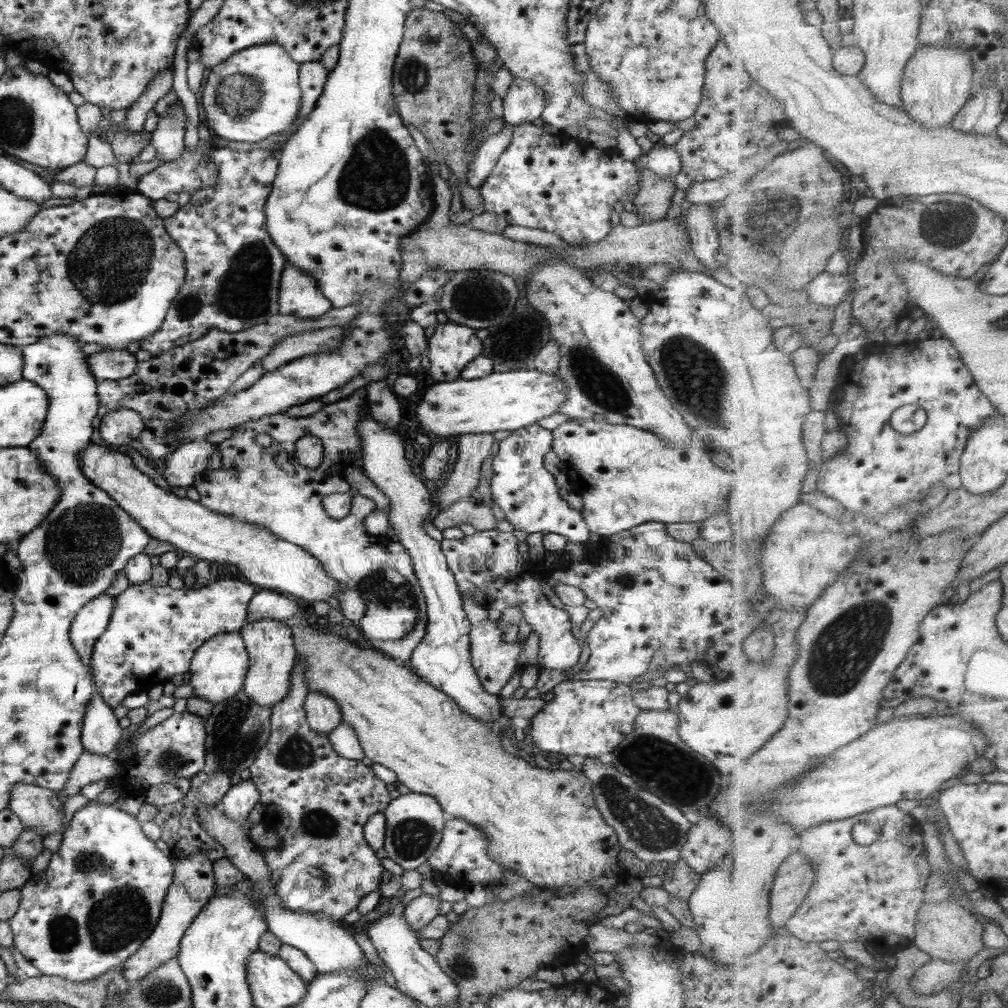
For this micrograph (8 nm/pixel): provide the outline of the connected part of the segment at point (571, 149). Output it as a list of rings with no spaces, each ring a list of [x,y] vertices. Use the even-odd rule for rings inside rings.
[[[523,123],[513,127],[513,138],[510,142],[510,146],[502,152],[502,156],[499,157],[493,171],[490,176],[483,181],[479,186],[479,194],[483,199],[484,211],[486,213],[498,214],[506,218],[508,225],[512,226],[524,226],[525,228],[538,228],[538,230],[544,230],[559,236],[564,242],[570,245],[581,245],[584,243],[597,243],[601,241],[611,231],[611,212],[613,205],[616,202],[622,201],[623,204],[630,207],[635,195],[629,194],[632,186],[639,184],[639,174],[637,173],[637,166],[634,162],[624,160],[621,154],[616,149],[598,149],[594,148],[594,144],[588,142],[579,142],[579,140],[573,140],[568,138],[566,133],[552,134],[544,131],[543,128],[538,128],[532,123]]]

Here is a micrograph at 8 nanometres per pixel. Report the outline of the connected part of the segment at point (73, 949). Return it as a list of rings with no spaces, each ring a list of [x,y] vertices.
[[[97,800],[89,801],[86,806],[74,813],[72,820],[62,834],[60,848],[58,851],[52,852],[47,868],[32,874],[30,880],[22,886],[18,910],[8,920],[12,934],[14,934],[15,948],[32,966],[36,966],[42,975],[58,976],[72,982],[94,980],[97,976],[102,976],[111,970],[117,970],[129,956],[132,956],[141,947],[146,937],[150,936],[159,919],[166,891],[172,884],[172,881],[173,859],[167,852],[163,852],[156,847],[156,841],[149,840],[148,836],[144,835],[141,822],[138,821],[136,816],[117,808],[115,805],[102,805]]]

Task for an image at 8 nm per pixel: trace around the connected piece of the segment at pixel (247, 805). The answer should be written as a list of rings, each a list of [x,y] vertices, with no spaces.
[[[250,778],[233,784],[219,802],[221,809],[231,818],[242,821],[248,817],[250,810],[259,803],[260,791]]]

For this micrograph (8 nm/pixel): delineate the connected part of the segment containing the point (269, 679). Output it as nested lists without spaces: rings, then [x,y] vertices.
[[[260,620],[245,624],[239,631],[249,654],[249,667],[244,679],[243,692],[254,704],[272,707],[280,704],[290,692],[290,677],[297,650],[294,630],[278,620]]]

